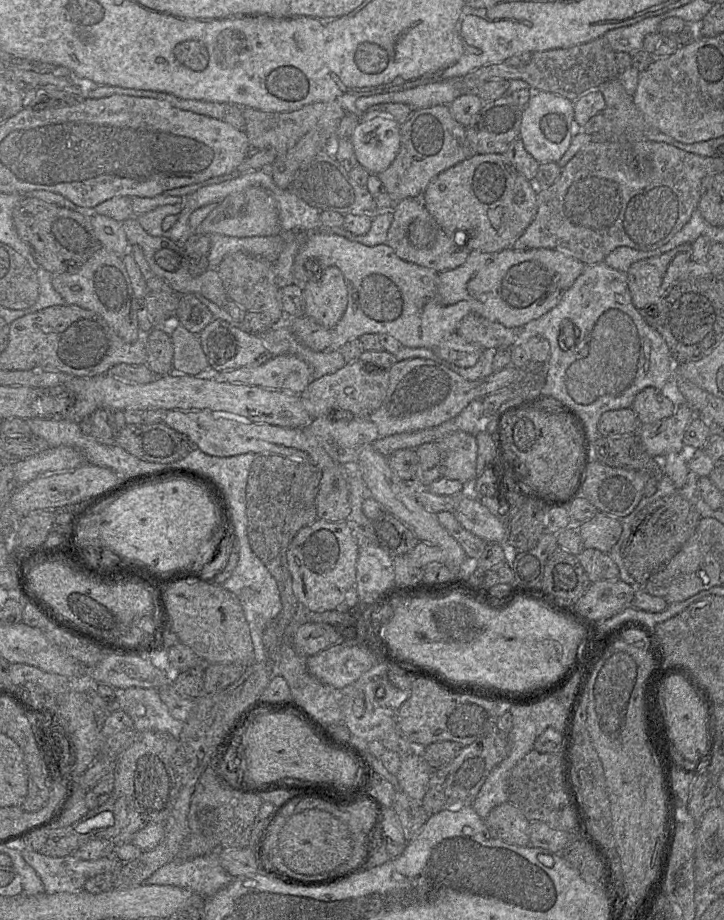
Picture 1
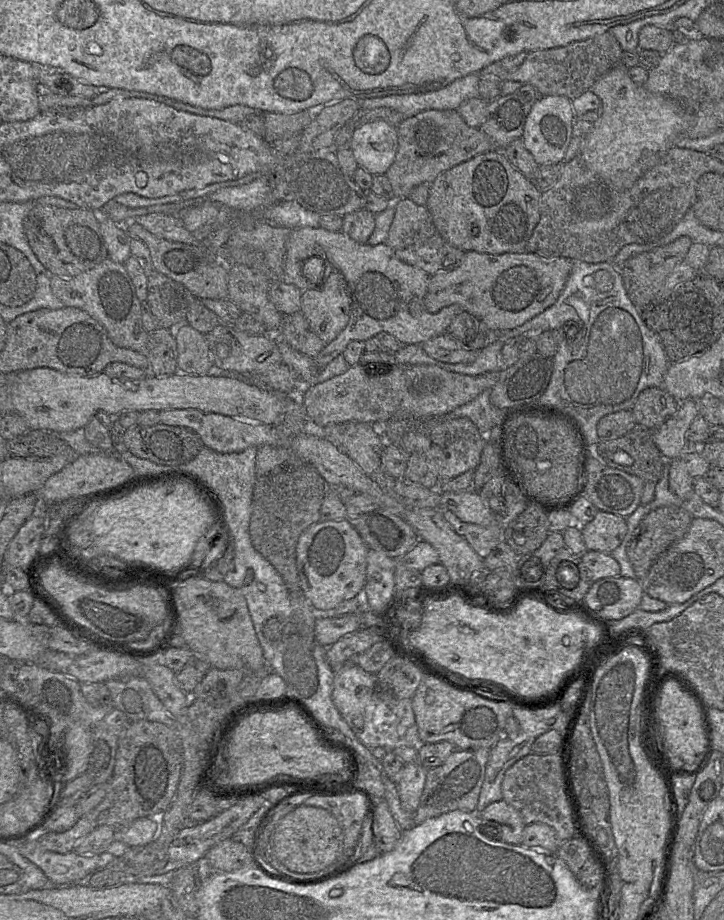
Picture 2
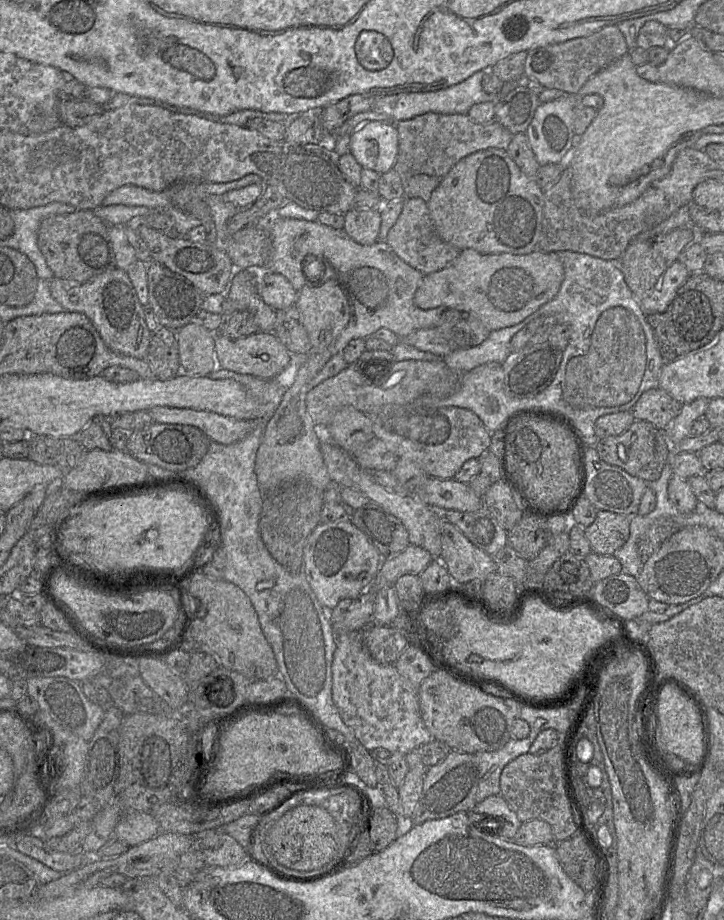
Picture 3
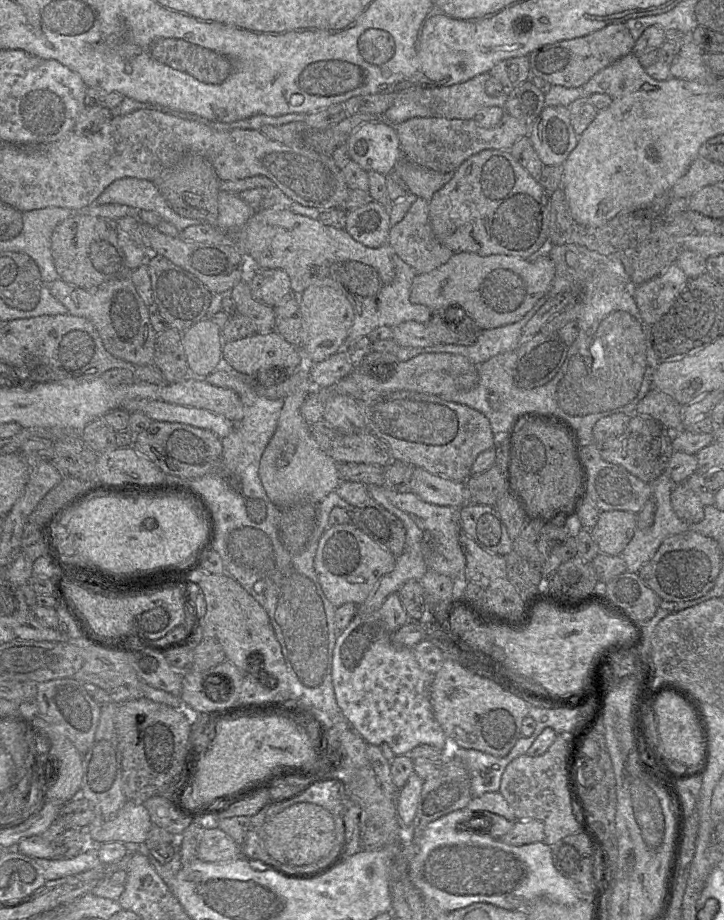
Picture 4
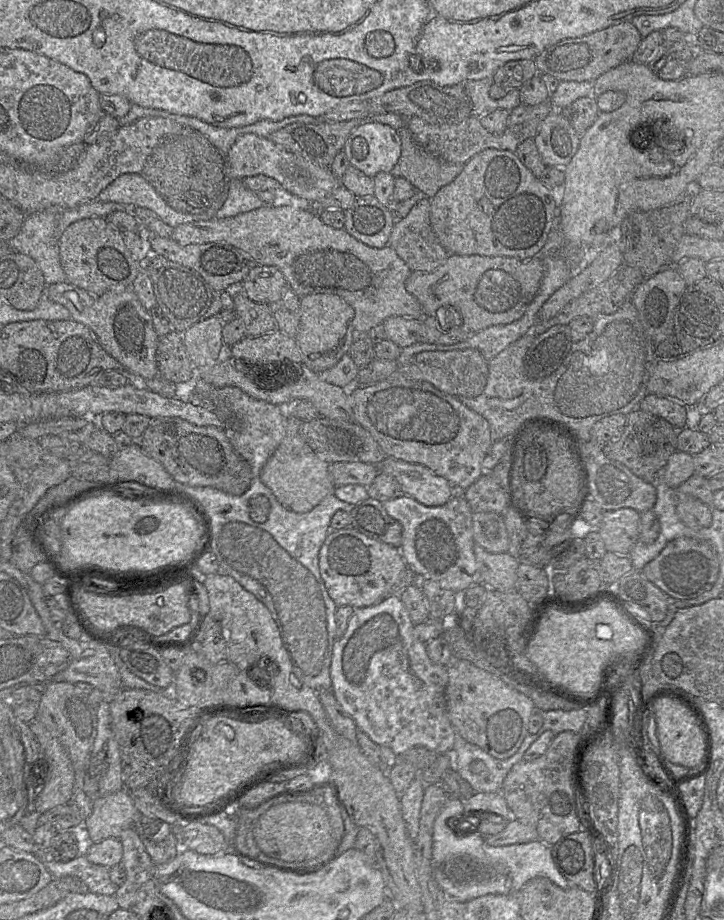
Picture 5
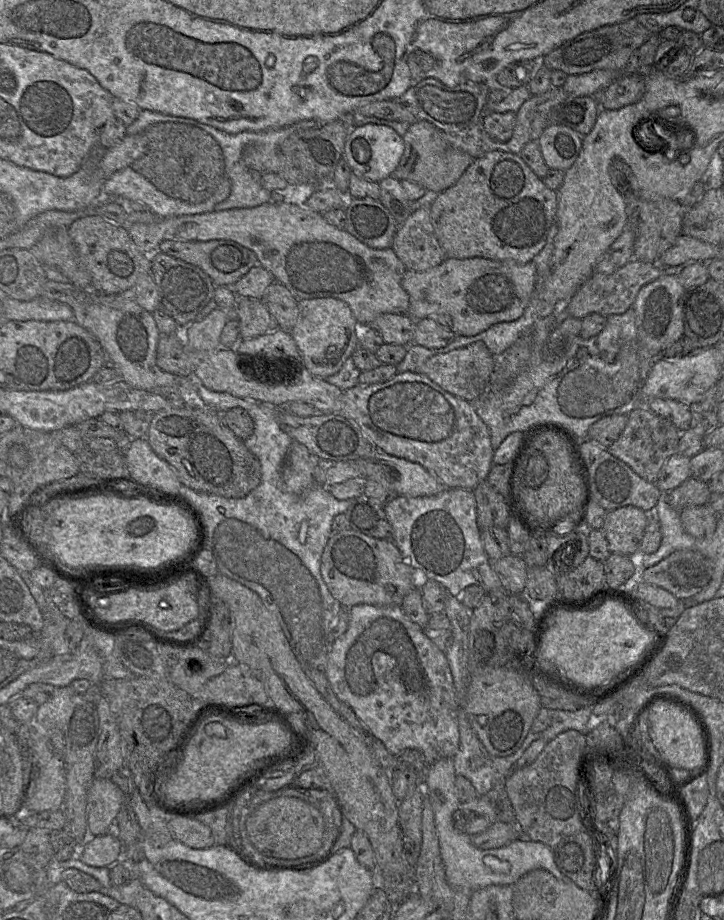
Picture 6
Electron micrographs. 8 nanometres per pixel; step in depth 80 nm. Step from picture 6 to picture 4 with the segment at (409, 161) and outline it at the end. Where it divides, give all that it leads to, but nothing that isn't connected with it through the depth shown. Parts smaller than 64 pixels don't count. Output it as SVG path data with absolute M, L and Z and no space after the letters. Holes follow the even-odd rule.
M400 159L394 170L409 188L410 194L423 198L429 202L434 193L442 188L453 173L440 173L417 166L405 159Z

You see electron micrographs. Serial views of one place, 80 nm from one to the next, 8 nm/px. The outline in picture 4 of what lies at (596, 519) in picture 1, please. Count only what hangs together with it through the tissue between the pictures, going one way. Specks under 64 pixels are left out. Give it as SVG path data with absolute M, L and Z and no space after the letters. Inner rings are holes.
M602 511L590 535L603 554L621 555L637 528L637 514L627 511Z

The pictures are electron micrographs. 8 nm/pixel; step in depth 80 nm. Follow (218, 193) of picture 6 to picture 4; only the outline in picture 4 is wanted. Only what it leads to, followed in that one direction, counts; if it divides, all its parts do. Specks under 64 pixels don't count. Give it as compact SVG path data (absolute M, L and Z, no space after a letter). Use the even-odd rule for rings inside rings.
M132 177L122 178L110 184L97 198L98 204L121 204L138 211L152 211L162 220L173 224L181 232L185 228L202 224L198 219L178 215L164 199L152 181Z

